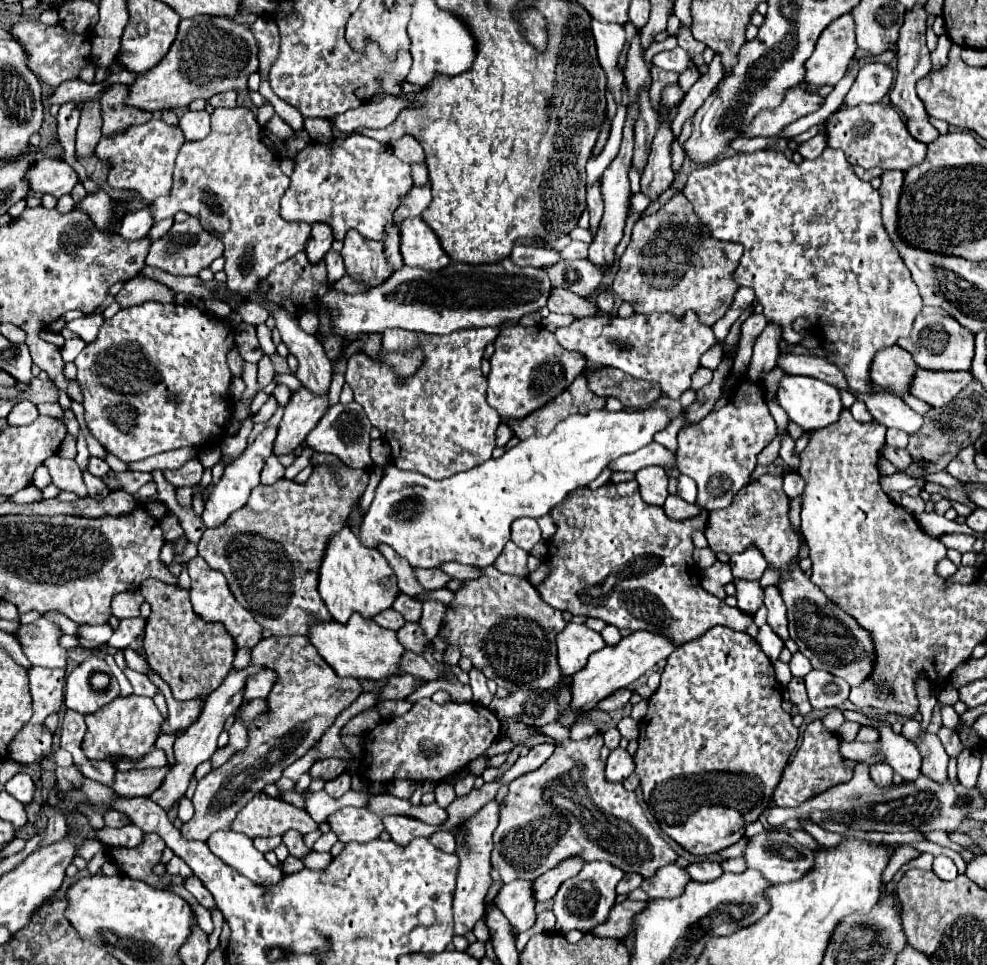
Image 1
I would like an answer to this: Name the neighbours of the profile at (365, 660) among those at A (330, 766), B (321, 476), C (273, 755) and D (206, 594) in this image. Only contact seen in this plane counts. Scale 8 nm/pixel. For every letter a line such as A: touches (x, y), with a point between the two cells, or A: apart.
A: apart
B: touches (315, 622)
C: touches (328, 663)
D: apart

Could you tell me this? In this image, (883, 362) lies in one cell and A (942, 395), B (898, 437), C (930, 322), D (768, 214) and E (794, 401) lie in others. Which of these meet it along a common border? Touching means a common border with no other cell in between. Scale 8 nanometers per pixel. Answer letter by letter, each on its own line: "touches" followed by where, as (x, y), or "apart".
A: touches (911, 378)
B: apart
C: touches (908, 352)
D: touches (873, 360)
E: apart

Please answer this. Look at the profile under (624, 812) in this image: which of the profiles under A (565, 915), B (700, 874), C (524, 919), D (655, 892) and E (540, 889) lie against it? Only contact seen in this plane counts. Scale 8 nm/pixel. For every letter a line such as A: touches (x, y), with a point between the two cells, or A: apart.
A: touches (607, 862)
B: apart
C: touches (516, 879)
D: touches (654, 873)
E: touches (558, 865)

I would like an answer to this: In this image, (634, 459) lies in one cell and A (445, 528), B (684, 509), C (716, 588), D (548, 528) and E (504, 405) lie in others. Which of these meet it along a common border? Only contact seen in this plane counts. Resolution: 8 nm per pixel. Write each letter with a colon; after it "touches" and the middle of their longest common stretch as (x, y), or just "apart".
A: touches (628, 453)
B: apart
C: apart
D: apart
E: apart

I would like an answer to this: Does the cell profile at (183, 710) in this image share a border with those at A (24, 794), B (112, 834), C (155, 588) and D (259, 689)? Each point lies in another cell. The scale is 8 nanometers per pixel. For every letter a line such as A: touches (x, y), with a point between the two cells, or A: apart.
A: apart
B: apart
C: touches (177, 698)
D: apart

